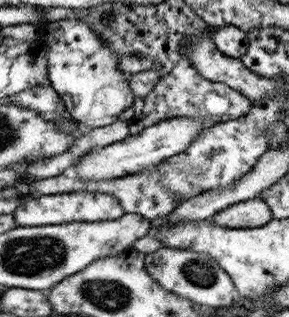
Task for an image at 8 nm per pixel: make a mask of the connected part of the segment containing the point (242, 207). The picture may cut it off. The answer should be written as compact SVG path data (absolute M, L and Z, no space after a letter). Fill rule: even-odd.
M256 198L232 204L214 214L208 221L214 221L216 225L226 228L247 229L264 226L273 219L272 209L266 201Z

